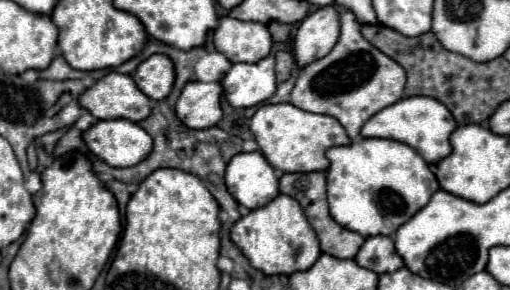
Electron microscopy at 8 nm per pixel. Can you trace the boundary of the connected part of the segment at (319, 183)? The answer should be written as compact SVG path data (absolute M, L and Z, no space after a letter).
M310 172L310 174L284 174L280 178L280 192L286 196L292 196L298 200L302 206L308 222L312 224L314 232L318 234L320 248L324 254L336 256L336 258L354 258L364 244L364 238L358 232L346 230L334 222L334 218L328 212L328 202L326 202L326 174L324 172Z

